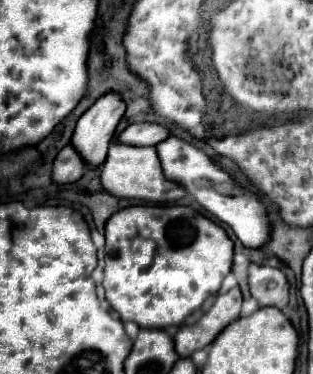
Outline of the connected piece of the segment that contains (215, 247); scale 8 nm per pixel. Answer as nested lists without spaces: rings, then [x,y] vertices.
[[[136,205],[113,214],[105,226],[107,256],[105,256],[105,298],[119,312],[123,322],[135,322],[141,328],[181,326],[189,314],[203,306],[209,296],[215,296],[223,278],[233,266],[233,242],[227,232],[213,220],[201,216],[189,206]]]

